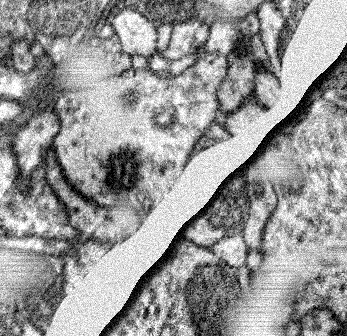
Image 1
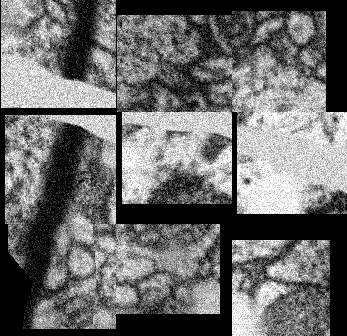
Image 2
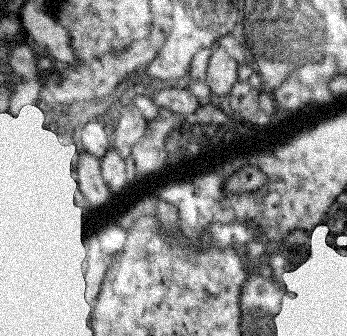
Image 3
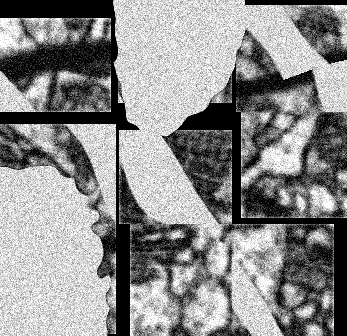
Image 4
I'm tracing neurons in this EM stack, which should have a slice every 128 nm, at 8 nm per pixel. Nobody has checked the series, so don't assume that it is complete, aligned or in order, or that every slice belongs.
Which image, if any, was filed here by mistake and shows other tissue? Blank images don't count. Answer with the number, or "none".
none

